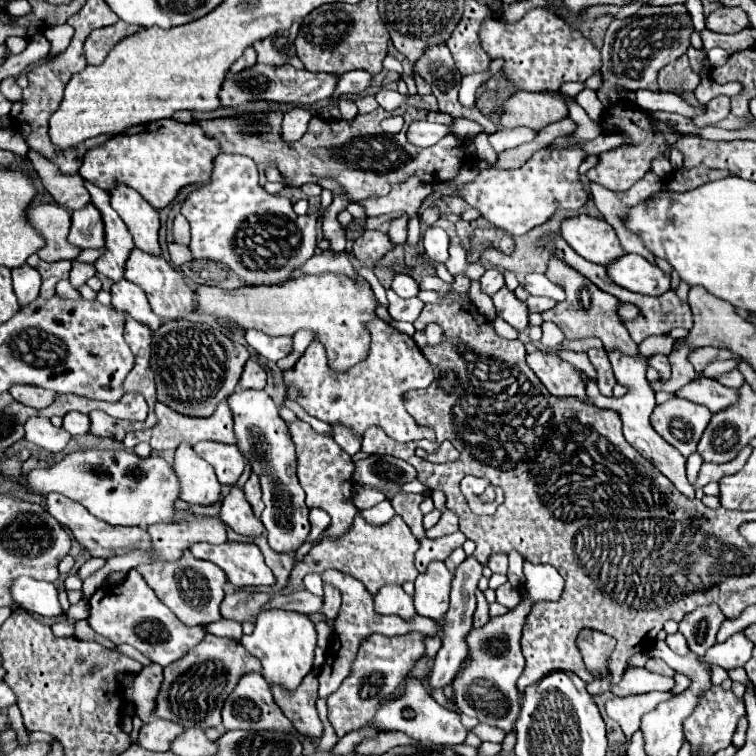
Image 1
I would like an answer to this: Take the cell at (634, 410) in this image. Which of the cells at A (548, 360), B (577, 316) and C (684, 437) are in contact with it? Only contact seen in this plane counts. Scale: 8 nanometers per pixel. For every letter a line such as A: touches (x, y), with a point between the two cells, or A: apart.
A: touches (584, 389)
B: touches (623, 353)
C: touches (661, 436)

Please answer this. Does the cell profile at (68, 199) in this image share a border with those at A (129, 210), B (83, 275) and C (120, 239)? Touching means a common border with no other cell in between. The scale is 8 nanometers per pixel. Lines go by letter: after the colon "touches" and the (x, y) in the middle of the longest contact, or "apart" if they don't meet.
A: apart
B: apart
C: touches (87, 190)

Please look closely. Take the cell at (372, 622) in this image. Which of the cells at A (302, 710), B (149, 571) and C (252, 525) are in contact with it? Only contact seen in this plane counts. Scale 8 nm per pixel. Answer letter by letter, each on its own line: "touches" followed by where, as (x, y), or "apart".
A: touches (318, 684)
B: apart
C: apart

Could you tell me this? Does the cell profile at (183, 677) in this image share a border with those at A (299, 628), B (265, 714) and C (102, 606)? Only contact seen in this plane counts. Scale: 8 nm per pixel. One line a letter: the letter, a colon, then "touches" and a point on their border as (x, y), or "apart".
A: touches (251, 654)
B: touches (231, 692)
C: touches (186, 652)

